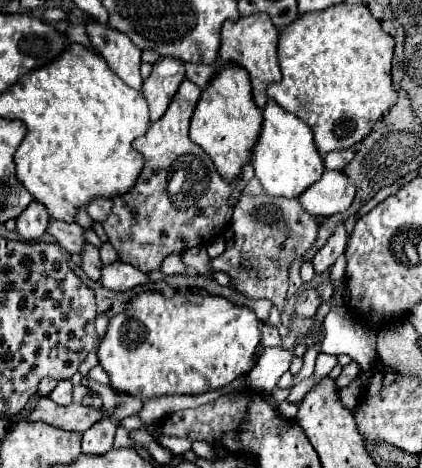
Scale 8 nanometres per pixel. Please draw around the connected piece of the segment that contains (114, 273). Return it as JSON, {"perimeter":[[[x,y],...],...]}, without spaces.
{"perimeter":[[[117,261],[117,263],[103,267],[101,285],[105,289],[115,291],[115,293],[133,289],[133,287],[145,285],[145,283],[149,283],[149,277],[145,273],[139,273],[139,269],[135,269],[133,265],[127,265],[123,261]]]}

